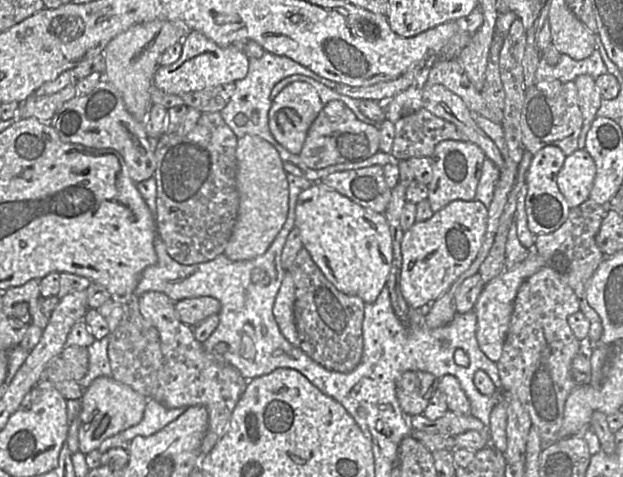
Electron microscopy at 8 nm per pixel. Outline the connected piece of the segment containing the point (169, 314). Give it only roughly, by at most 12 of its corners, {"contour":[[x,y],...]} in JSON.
{"contour":[[163,292],[138,297],[160,336],[149,398],[205,406],[207,455],[226,433],[248,380],[207,352]]}

